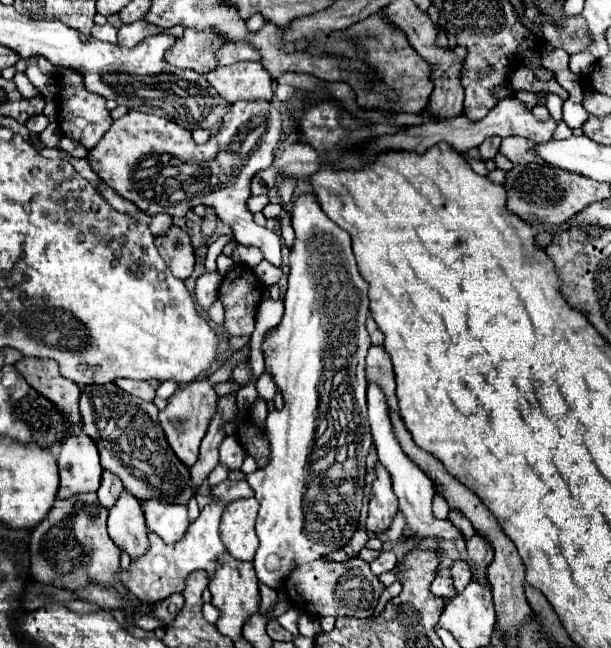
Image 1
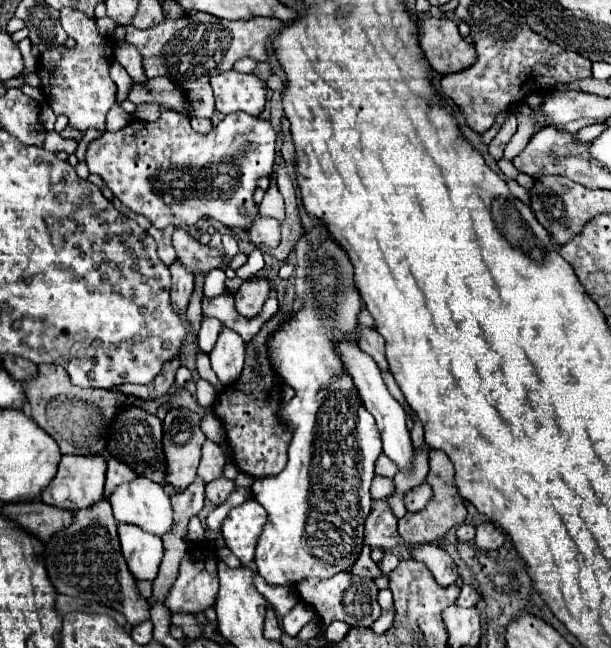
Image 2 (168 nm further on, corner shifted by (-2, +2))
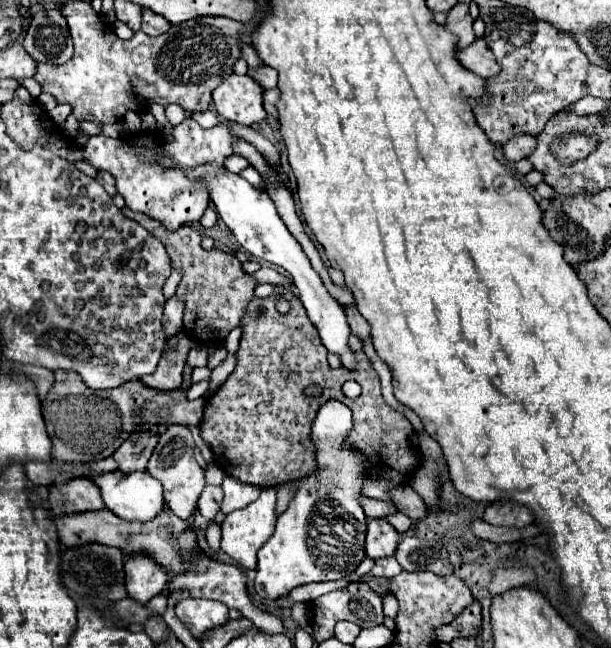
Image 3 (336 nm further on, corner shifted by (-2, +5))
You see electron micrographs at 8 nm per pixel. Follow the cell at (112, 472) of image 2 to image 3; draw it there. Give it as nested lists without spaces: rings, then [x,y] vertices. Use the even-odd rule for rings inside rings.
[[[149,430],[133,432],[113,456],[119,462],[119,470],[125,474],[135,470],[145,470],[157,442],[159,442],[159,436],[157,434],[153,436]]]

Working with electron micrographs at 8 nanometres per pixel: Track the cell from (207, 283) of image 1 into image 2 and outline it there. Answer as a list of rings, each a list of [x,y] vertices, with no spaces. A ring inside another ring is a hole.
[[[203,315],[201,329],[199,329],[199,349],[203,353],[209,353],[211,351],[211,347],[215,345],[215,339],[219,335],[219,329],[221,329],[221,321],[219,319],[209,317],[209,315]]]

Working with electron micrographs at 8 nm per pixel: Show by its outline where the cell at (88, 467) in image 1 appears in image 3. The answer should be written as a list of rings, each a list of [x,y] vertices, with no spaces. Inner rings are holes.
[[[77,478],[67,484],[51,486],[49,488],[49,506],[55,516],[79,514],[79,512],[105,508],[99,488],[95,488],[95,484],[87,478]]]

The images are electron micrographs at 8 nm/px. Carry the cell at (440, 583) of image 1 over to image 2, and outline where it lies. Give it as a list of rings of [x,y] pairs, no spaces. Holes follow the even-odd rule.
[[[419,545],[415,551],[413,551],[413,559],[419,559],[423,561],[427,567],[431,567],[431,573],[433,577],[437,579],[437,583],[441,587],[447,587],[447,585],[453,585],[457,581],[457,569],[455,569],[455,563],[453,559],[449,557],[449,553],[445,549],[441,549],[439,545]]]

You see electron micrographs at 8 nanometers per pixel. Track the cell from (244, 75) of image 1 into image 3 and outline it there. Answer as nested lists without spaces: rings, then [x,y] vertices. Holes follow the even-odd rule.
[[[231,74],[213,90],[213,102],[219,116],[243,126],[253,126],[265,120],[263,88],[249,76]]]

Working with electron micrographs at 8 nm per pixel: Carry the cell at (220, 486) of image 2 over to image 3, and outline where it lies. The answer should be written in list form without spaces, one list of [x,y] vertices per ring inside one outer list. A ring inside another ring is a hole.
[[[205,486],[205,490],[199,496],[199,512],[201,516],[205,516],[207,520],[213,520],[215,514],[219,512],[223,502],[223,490],[221,486]]]

